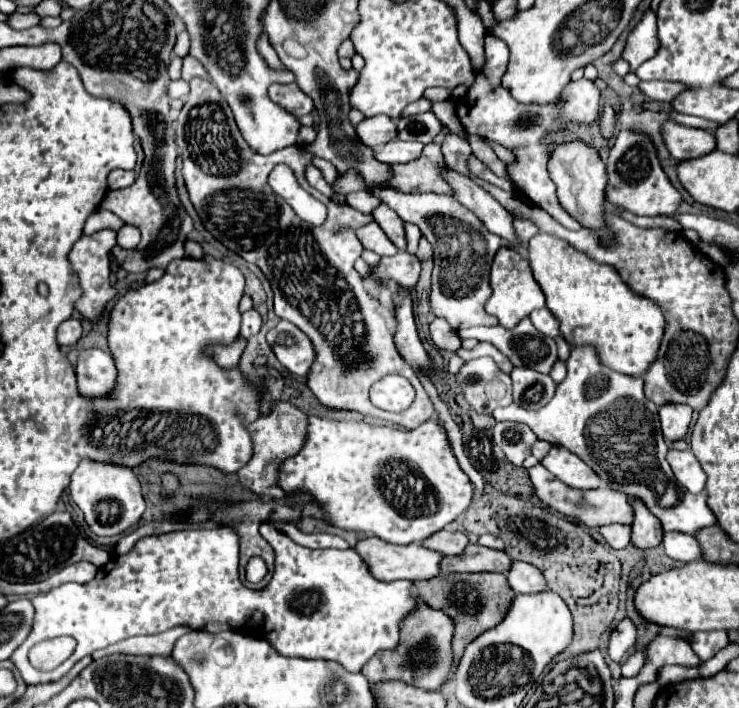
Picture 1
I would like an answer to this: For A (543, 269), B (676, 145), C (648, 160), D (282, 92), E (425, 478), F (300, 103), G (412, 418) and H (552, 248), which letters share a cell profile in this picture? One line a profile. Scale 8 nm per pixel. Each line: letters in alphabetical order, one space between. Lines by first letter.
A H
B
C
D F
E
G

